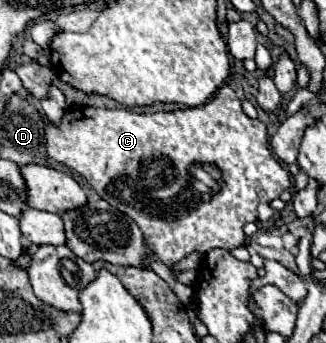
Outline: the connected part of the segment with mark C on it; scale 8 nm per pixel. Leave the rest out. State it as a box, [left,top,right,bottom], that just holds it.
[44,85,290,267]

